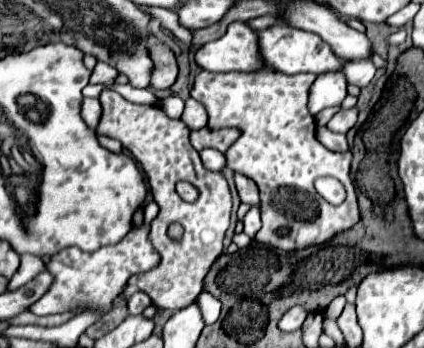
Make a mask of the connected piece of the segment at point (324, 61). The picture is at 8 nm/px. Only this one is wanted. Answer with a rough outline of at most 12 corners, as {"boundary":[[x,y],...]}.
{"boundary":[[258,32],[264,62],[284,74],[326,74],[344,62],[312,32]]}

